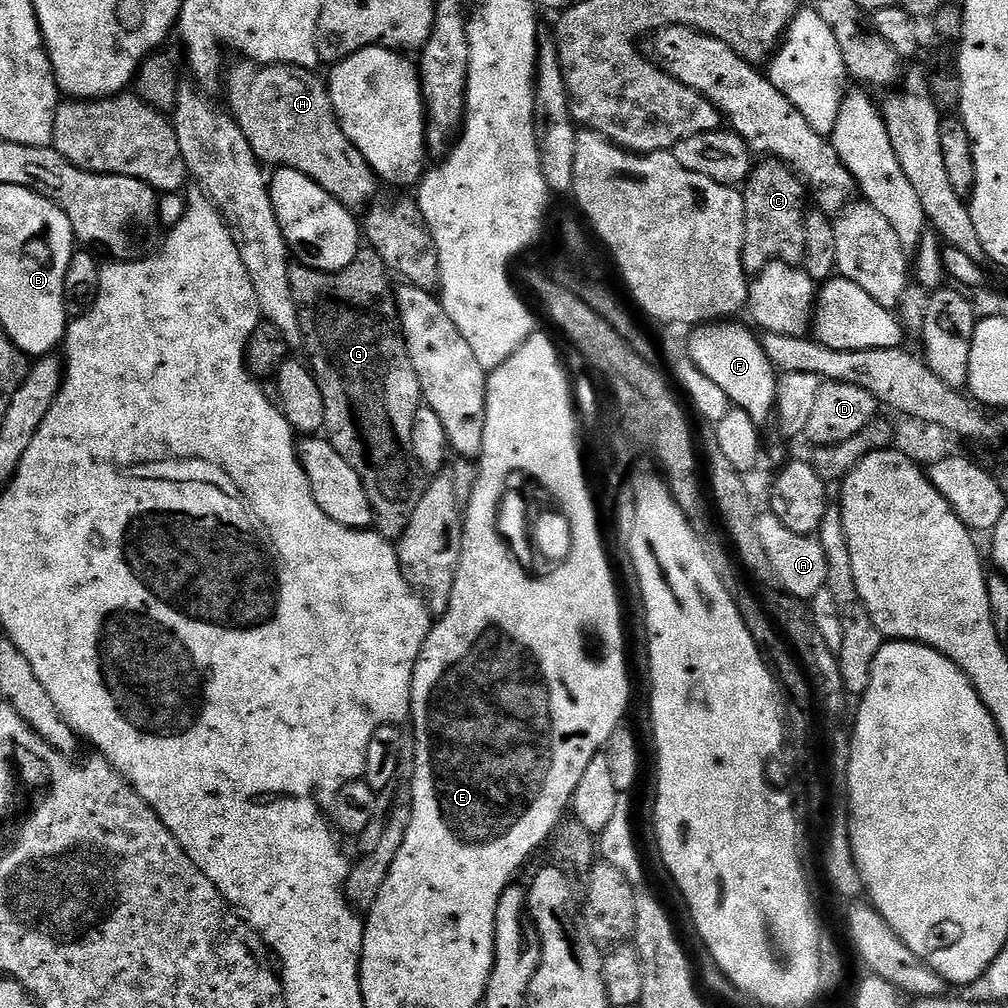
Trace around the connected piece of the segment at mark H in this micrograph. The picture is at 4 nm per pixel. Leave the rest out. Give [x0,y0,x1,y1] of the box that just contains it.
[226,62,378,209]

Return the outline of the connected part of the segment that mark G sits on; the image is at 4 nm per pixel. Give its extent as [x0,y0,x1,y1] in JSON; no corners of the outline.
[288,248,426,541]

